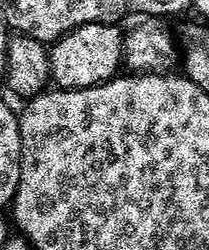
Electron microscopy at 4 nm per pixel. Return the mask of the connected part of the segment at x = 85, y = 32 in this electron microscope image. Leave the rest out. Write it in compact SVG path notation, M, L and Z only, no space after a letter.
M92 23L64 35L50 50L52 80L60 90L80 91L108 83L122 70L125 58L125 35L122 28L107 23Z

